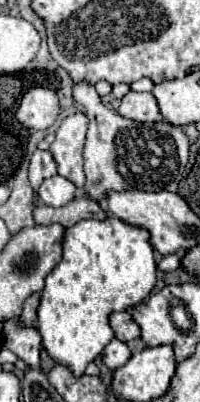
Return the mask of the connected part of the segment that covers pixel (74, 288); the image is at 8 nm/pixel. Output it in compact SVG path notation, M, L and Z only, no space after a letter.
M108 216L106 220L80 220L76 226L64 232L62 250L62 260L46 276L36 324L42 334L42 346L46 348L46 352L58 364L68 364L74 376L82 376L84 368L94 358L98 358L102 348L114 338L108 316L116 310L130 310L152 292L156 284L156 258L148 230L128 224L116 216Z

